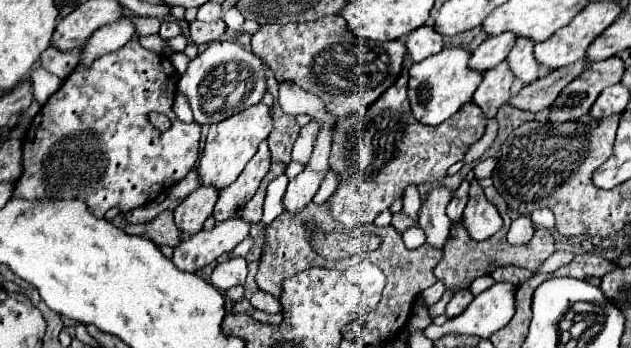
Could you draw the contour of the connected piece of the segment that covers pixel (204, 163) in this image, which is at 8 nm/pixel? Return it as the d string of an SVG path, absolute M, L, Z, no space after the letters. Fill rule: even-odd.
M258 102L226 120L222 120L220 124L210 126L210 132L206 136L206 146L202 152L202 158L198 162L198 174L202 184L212 184L216 188L226 188L228 184L232 184L240 172L244 170L244 166L250 162L250 158L256 154L258 144L268 138L268 134L274 128L274 120L272 120L272 108L266 106L264 102Z

